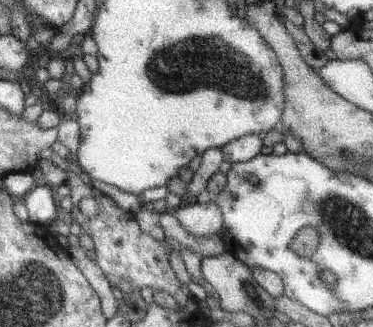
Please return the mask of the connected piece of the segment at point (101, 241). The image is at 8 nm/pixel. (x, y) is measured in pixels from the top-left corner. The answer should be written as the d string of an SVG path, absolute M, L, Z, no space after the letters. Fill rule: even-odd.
M73 171L66 172L64 184L70 189L72 208L68 216L74 223L79 225L80 231L91 238L96 253L96 264L108 279L111 287L117 287L123 294L141 287L150 287L152 290L169 293L176 304L183 308L189 299L193 299L187 286L181 284L171 267L168 255L163 247L163 242L145 235L137 226L135 216L131 212L125 212L118 207L109 196L105 196L89 184L81 182L81 178ZM91 196L99 204L98 212L93 217L85 217L78 210L77 202L81 197Z

